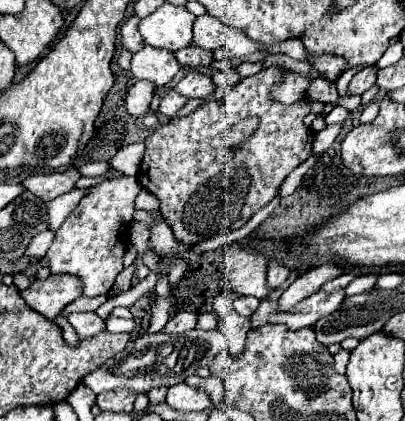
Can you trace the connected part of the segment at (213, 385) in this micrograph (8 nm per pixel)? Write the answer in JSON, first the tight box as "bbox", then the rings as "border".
{"bbox":[186,375,224,403],"border":[[[192,375],[190,379],[186,379],[186,383],[192,385],[192,387],[204,389],[204,391],[214,399],[214,403],[224,401],[224,383],[222,383],[218,377],[214,377],[214,375],[210,375],[210,377],[206,377],[206,379],[202,379],[202,377],[198,377],[198,375]]]}

